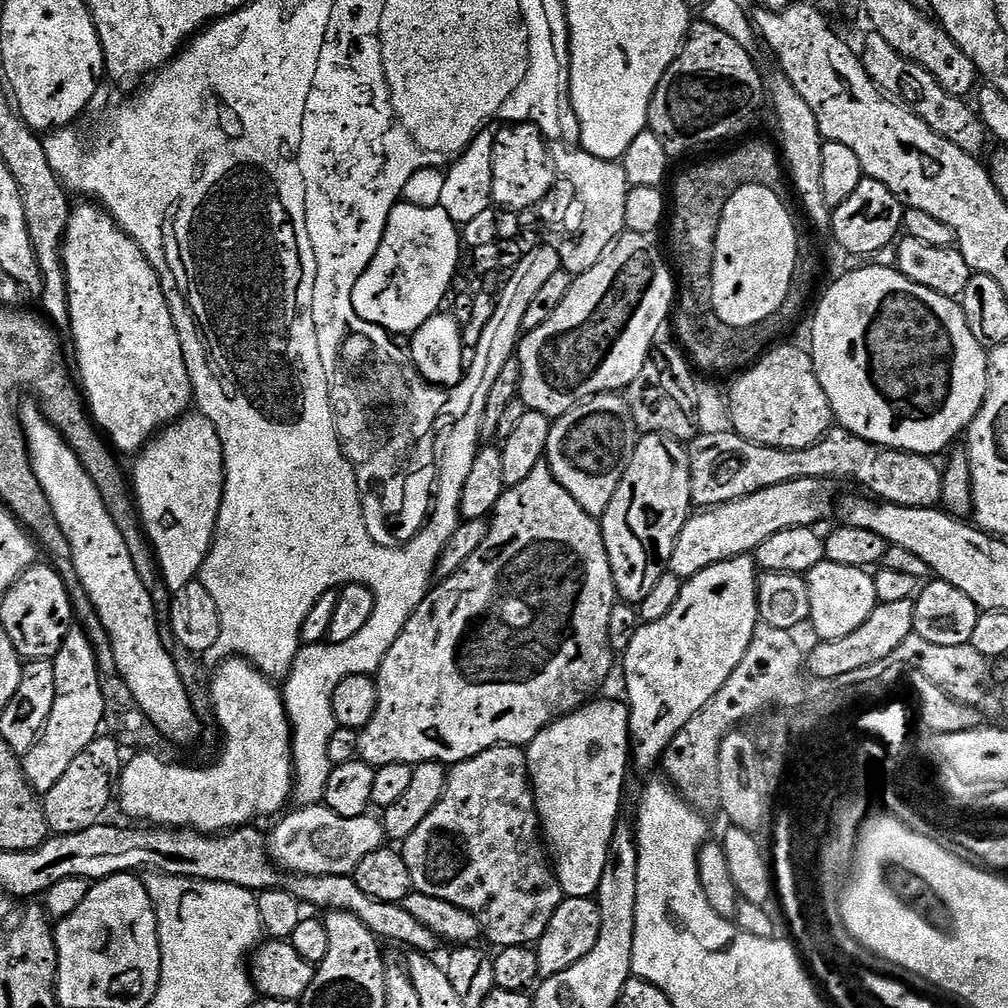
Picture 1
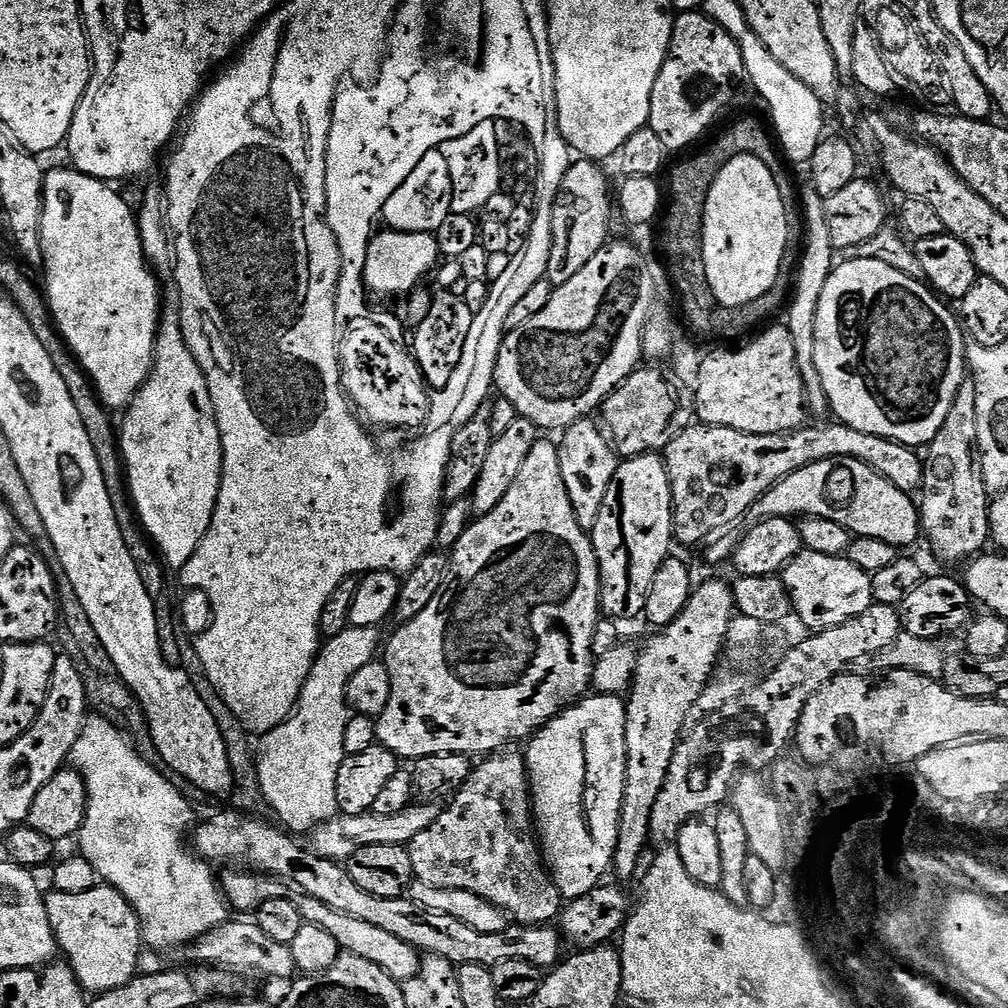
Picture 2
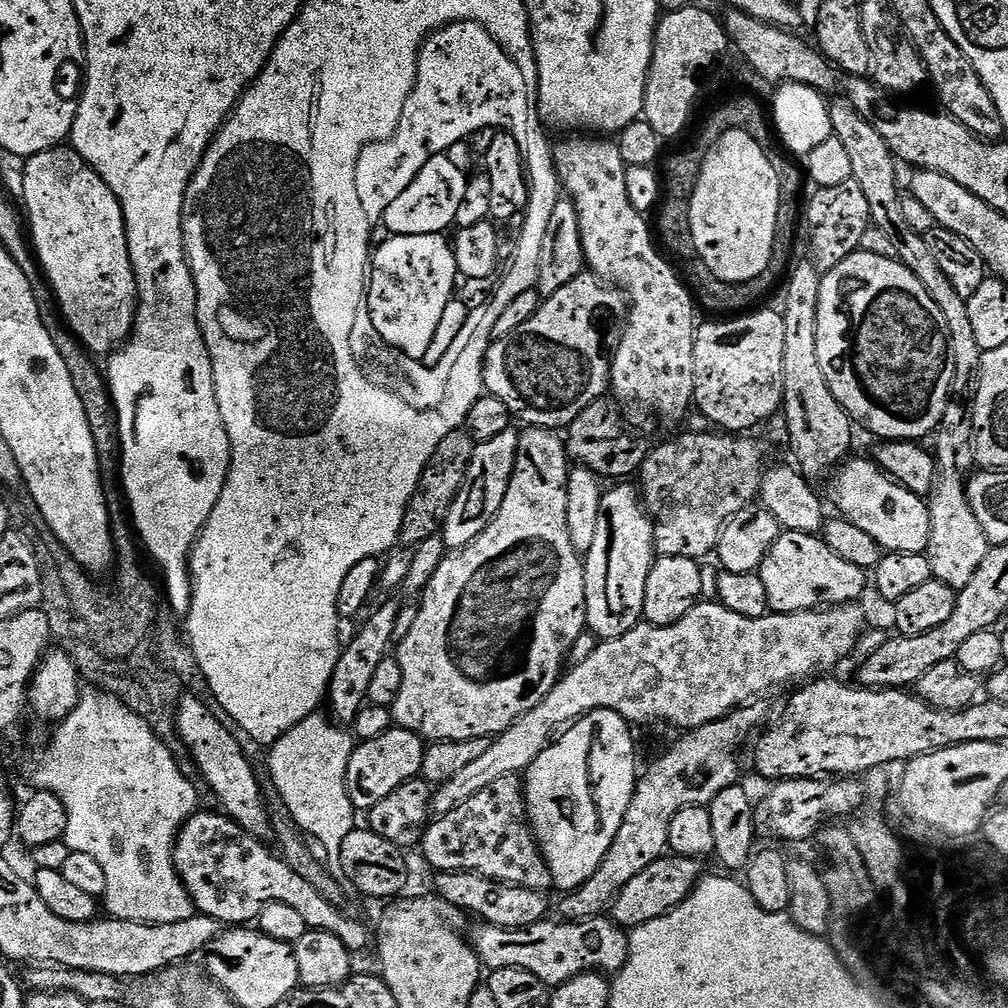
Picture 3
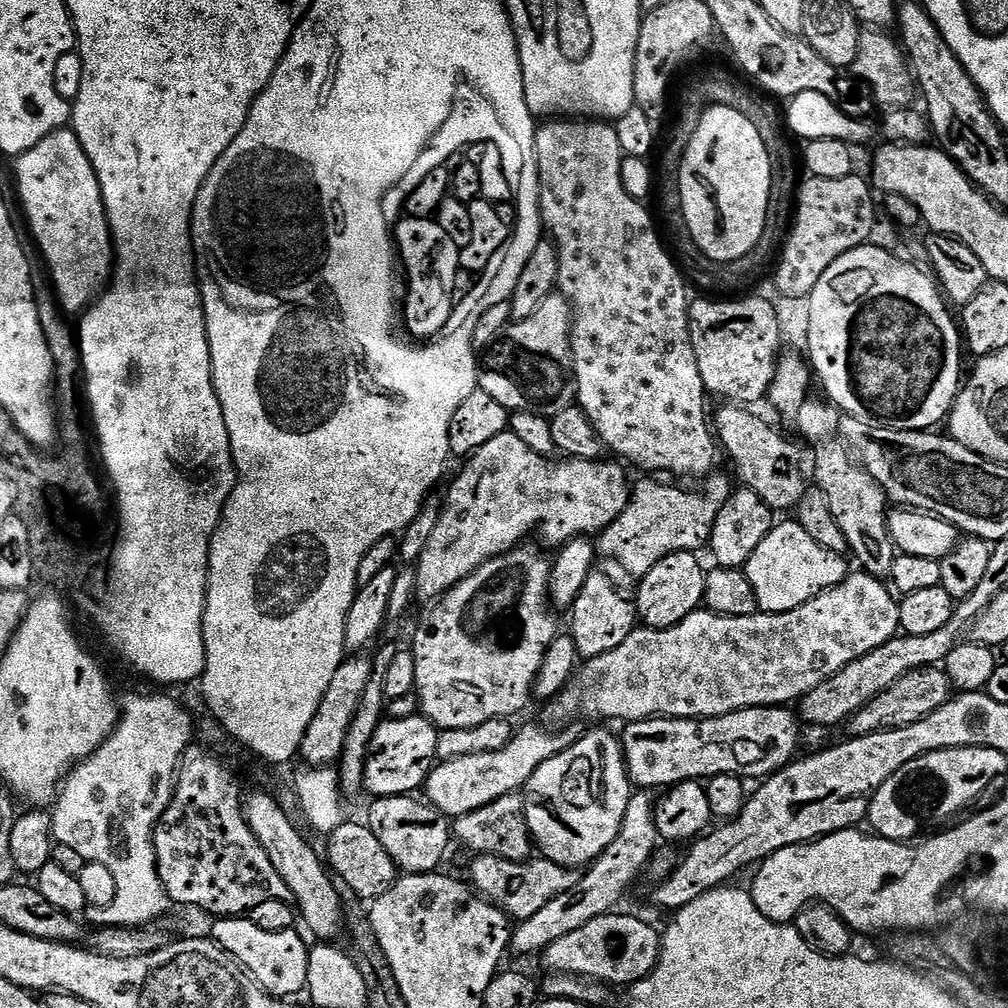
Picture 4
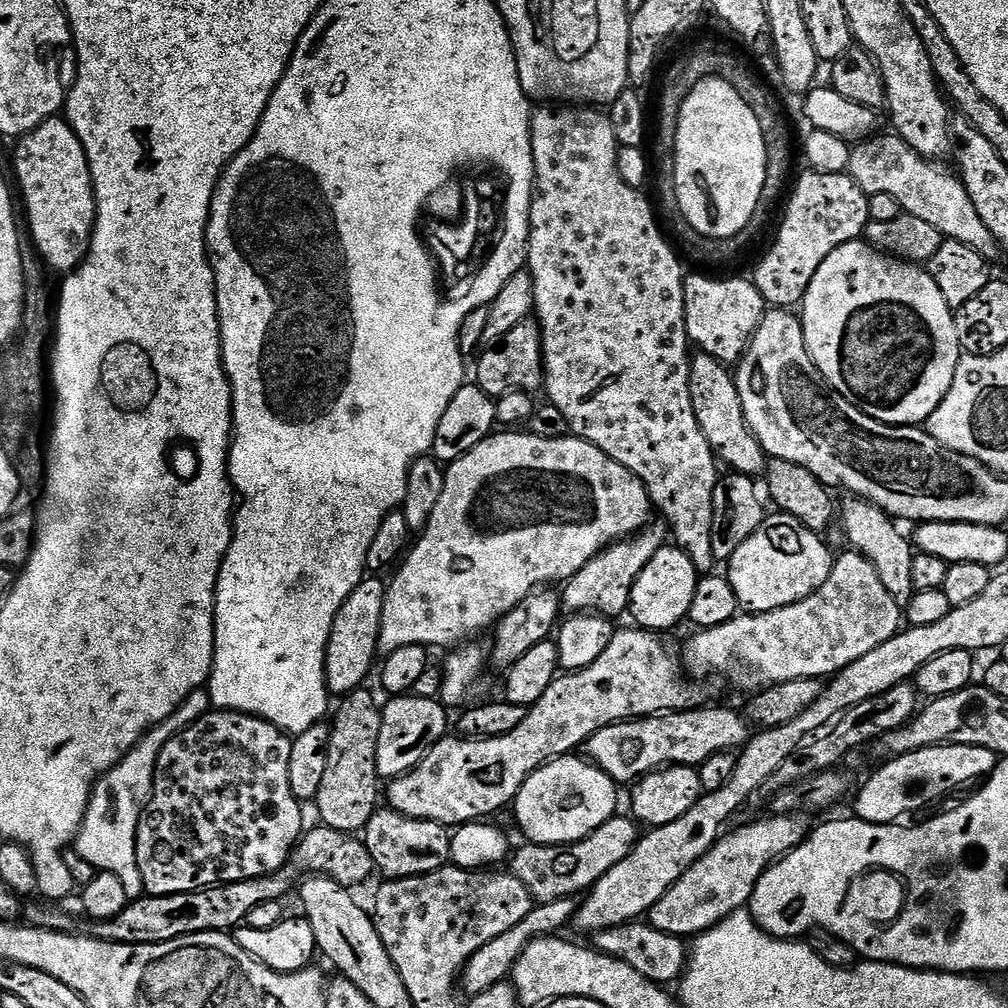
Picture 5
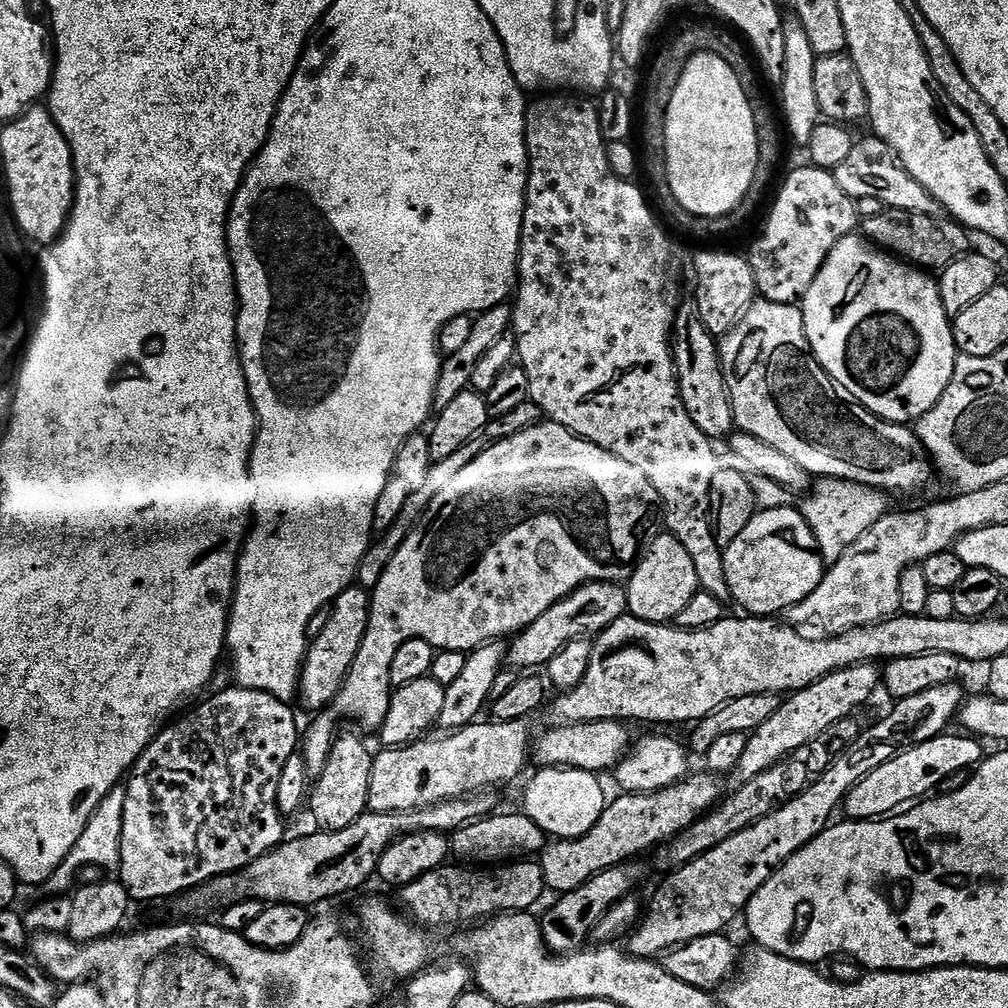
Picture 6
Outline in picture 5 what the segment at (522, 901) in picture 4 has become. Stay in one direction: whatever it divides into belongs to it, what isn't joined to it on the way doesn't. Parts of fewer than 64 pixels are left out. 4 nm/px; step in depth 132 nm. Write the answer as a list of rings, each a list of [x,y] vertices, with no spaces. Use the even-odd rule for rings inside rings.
[[[623,814],[613,816],[611,820],[598,826],[594,834],[573,844],[524,842],[517,852],[515,849],[511,853],[510,875],[518,878],[518,882],[522,882],[526,890],[530,890],[536,904],[549,904],[587,893],[588,889],[593,888],[611,868],[618,866],[622,858],[626,858],[636,849],[636,842],[642,832],[635,819],[625,816]]]

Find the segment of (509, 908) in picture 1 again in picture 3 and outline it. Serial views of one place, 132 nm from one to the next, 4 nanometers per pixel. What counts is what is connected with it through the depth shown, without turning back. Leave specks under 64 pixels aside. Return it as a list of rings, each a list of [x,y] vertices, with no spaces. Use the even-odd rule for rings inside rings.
[[[519,775],[503,776],[490,782],[486,790],[478,790],[474,798],[466,798],[462,806],[450,810],[450,814],[433,819],[422,833],[422,849],[428,864],[436,872],[473,872],[487,880],[529,888],[547,893],[553,887],[552,875],[536,837],[528,822],[528,803],[524,800],[524,782]]]

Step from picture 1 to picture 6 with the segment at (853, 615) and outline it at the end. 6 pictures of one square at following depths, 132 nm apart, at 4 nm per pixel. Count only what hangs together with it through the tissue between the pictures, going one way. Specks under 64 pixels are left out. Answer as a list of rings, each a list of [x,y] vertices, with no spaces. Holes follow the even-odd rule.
[[[785,506],[782,508],[765,508],[757,511],[755,516],[750,518],[750,522],[746,522],[746,530],[742,530],[742,534],[738,534],[738,538],[734,538],[734,542],[730,542],[730,546],[723,549],[724,565],[726,566],[726,582],[730,586],[732,591],[732,600],[735,603],[740,603],[745,613],[761,618],[772,618],[780,612],[780,614],[787,613],[788,609],[793,608],[798,602],[805,600],[812,591],[820,585],[820,580],[824,576],[826,571],[826,565],[823,556],[820,555],[814,534],[810,530],[810,526],[804,521],[804,515],[801,511],[791,508],[791,506]]]

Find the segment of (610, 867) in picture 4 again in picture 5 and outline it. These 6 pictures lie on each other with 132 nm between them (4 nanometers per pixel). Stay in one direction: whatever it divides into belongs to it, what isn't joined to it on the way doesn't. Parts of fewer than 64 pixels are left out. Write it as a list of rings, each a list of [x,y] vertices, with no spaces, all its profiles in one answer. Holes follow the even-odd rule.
[[[575,899],[559,900],[549,904],[536,904],[530,914],[518,926],[506,930],[494,942],[486,942],[482,950],[475,952],[469,959],[468,965],[462,973],[462,992],[465,997],[471,998],[482,994],[482,990],[490,990],[490,986],[505,983],[509,979],[512,967],[518,962],[522,950],[531,940],[537,940],[540,936],[555,936],[561,930],[559,928],[568,928],[572,923],[573,916],[576,915],[578,904]],[[465,992],[465,993],[464,993]]]

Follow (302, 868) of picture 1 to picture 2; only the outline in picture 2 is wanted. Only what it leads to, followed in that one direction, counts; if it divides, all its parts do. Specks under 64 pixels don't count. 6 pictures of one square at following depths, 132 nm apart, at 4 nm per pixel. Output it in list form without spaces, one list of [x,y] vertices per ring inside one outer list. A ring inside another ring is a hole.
[[[413,802],[398,814],[373,812],[363,812],[353,816],[340,814],[312,829],[310,848],[324,860],[347,862],[353,854],[362,850],[362,846],[398,846],[399,844],[407,846],[414,838],[418,838],[418,834],[422,834],[422,830],[430,830],[430,826],[438,822],[441,811],[441,805],[436,802]]]

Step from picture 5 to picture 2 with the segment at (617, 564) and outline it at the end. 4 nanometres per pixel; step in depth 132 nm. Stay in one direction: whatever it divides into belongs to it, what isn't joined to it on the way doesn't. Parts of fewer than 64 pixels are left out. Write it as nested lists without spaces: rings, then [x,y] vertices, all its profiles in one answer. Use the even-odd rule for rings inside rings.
[[[828,422],[817,423],[820,424],[817,428],[805,426],[782,434],[746,434],[729,428],[707,426],[693,426],[685,432],[679,432],[662,453],[672,487],[672,534],[675,543],[703,545],[709,538],[727,529],[724,527],[734,523],[739,516],[747,517],[754,502],[758,502],[758,498],[762,498],[762,494],[769,492],[782,478],[786,478],[794,470],[802,470],[802,466],[810,466],[814,462],[830,458],[854,458],[858,462],[866,462],[866,466],[882,474],[882,478],[894,482],[898,490],[909,494],[915,493],[923,485],[924,460],[921,453],[920,456],[916,453],[919,451],[915,447],[900,444],[896,440],[887,440],[878,434],[866,434],[839,422],[824,423]]]

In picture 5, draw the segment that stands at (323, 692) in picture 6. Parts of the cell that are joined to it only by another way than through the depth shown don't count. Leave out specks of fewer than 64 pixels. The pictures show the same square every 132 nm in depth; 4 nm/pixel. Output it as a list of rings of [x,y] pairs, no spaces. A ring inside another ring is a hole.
[[[365,578],[361,580],[360,585],[353,592],[348,593],[346,602],[338,610],[338,614],[334,618],[334,626],[330,630],[330,642],[326,646],[326,666],[324,667],[326,686],[333,697],[343,698],[349,696],[354,689],[361,687],[367,681],[364,679],[371,672],[373,675],[374,665],[377,663],[380,650],[378,638],[380,637],[380,627],[382,626],[382,606],[385,602],[385,581],[380,578]]]

